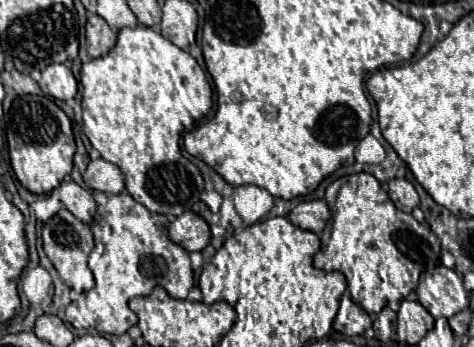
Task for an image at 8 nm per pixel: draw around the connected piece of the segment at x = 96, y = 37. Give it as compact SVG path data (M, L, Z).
M89 16L85 26L87 36L87 50L91 58L105 56L117 42L117 34L107 26L107 22L101 16Z

